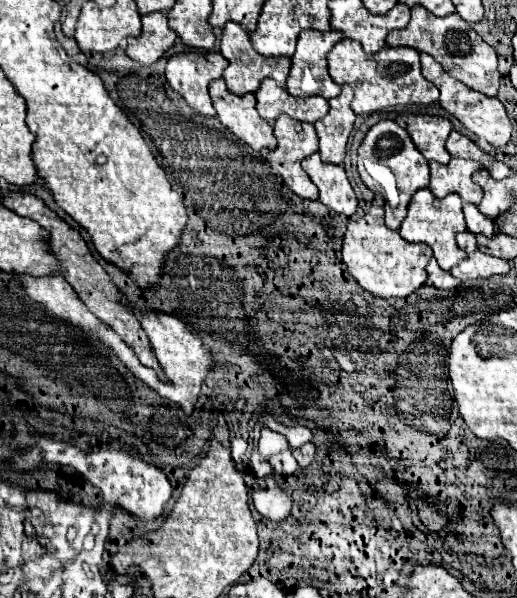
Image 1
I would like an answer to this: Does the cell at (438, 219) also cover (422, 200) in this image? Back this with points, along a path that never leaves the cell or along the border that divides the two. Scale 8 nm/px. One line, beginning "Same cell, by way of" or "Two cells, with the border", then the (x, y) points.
Same cell, by way of (426, 212)

